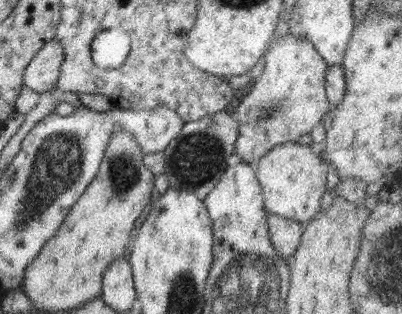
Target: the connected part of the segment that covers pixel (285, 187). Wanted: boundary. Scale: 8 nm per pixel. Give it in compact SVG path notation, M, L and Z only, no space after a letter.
M286 142L273 147L255 163L255 174L262 186L265 209L297 223L308 223L320 213L320 200L326 191L327 166L316 148Z

